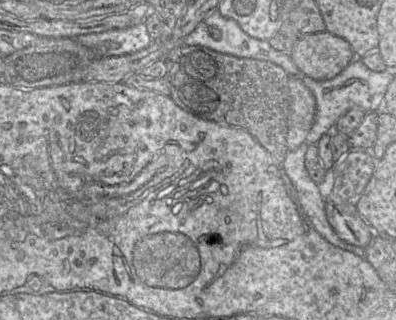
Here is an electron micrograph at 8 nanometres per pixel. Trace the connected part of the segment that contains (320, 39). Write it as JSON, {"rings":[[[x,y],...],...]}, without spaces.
{"rings":[[[327,31],[305,36],[288,53],[299,74],[316,81],[335,77],[356,58],[346,40]]]}

